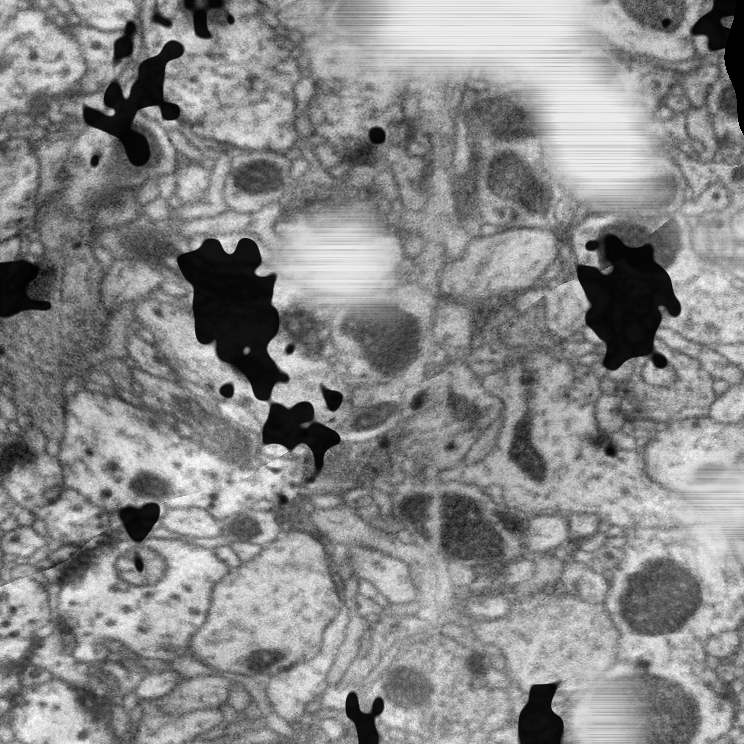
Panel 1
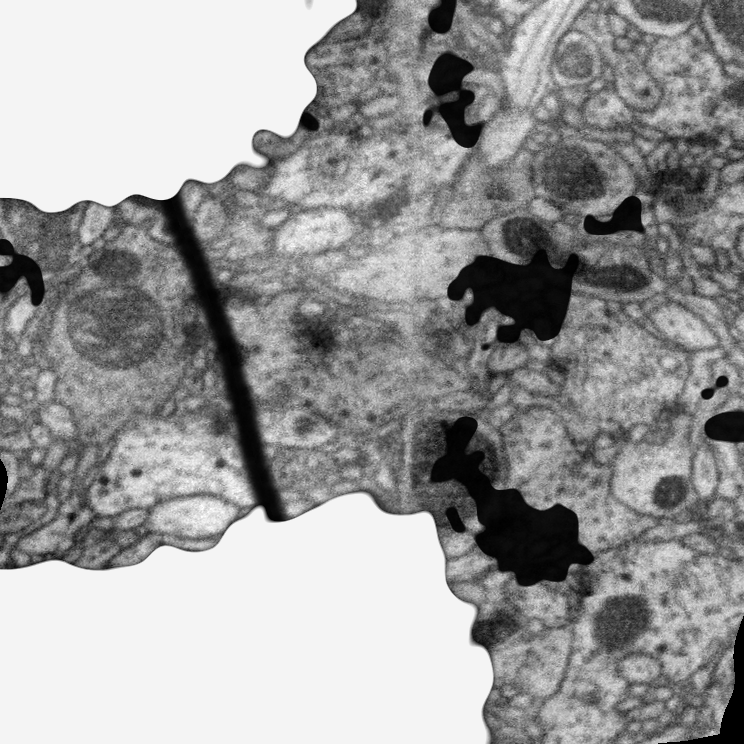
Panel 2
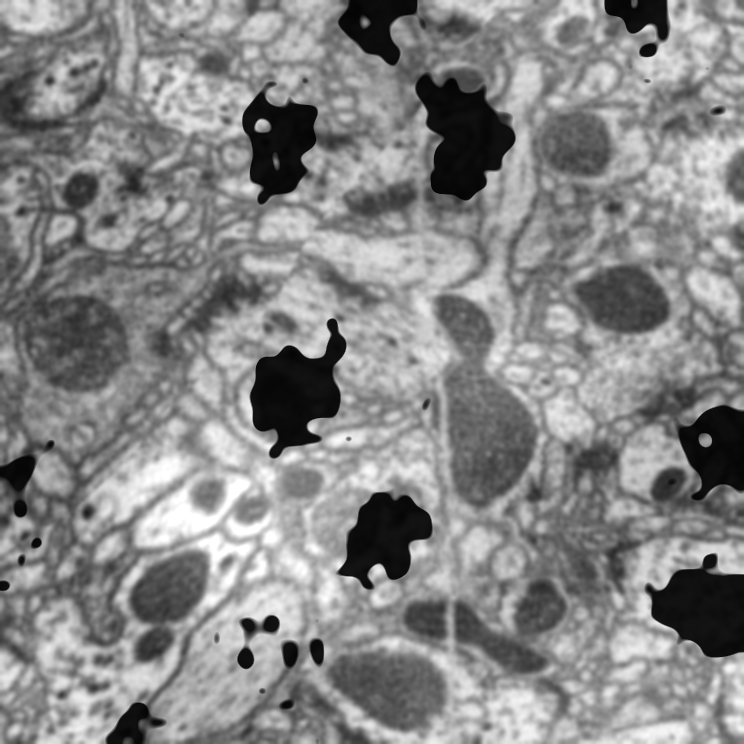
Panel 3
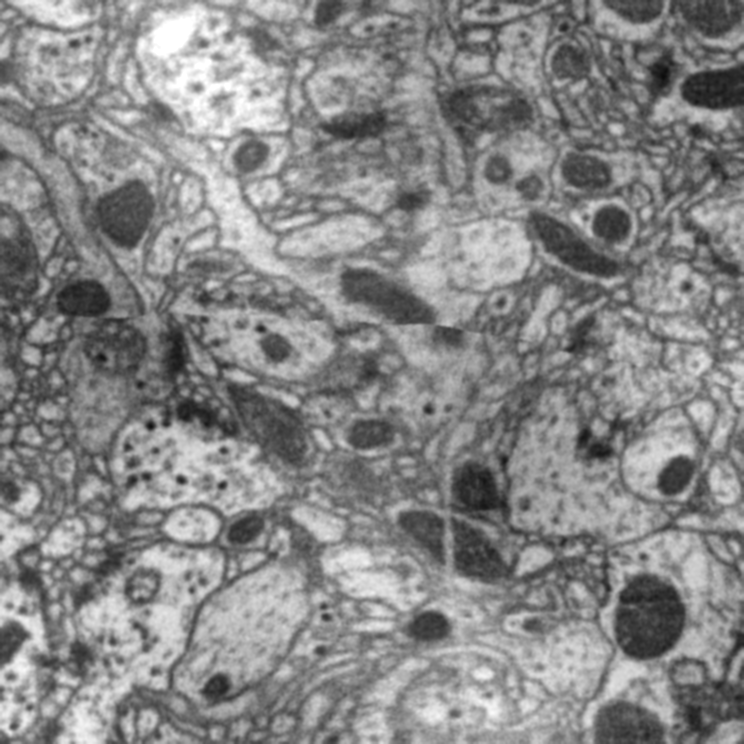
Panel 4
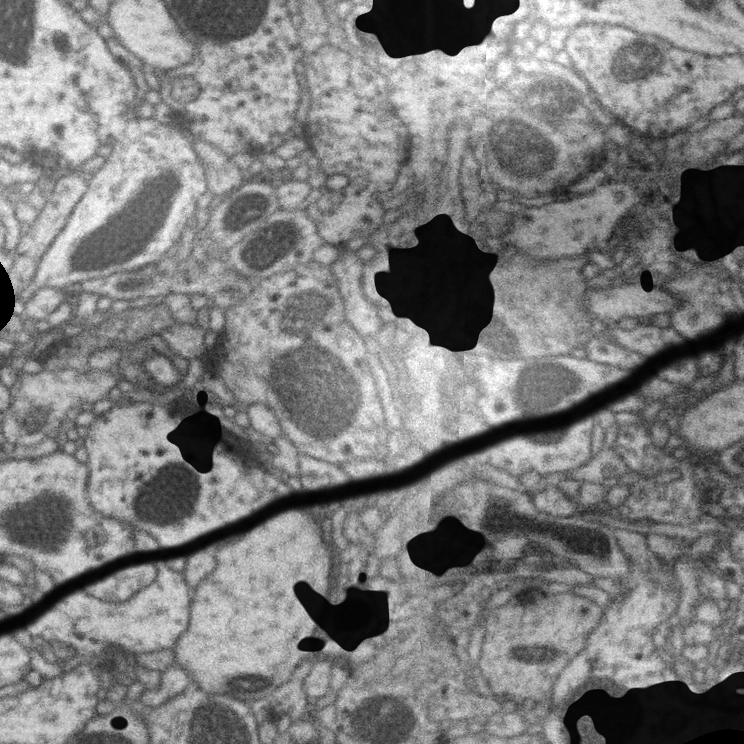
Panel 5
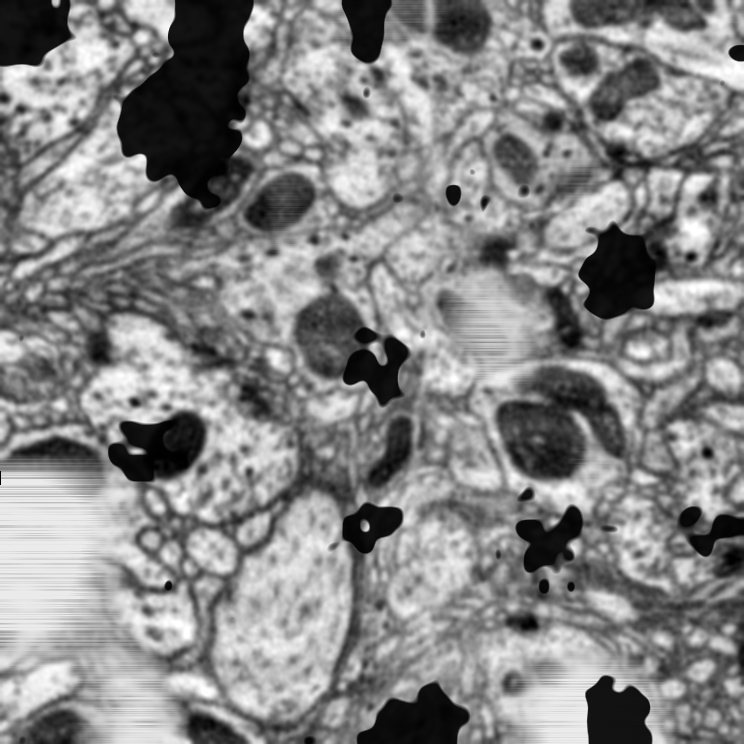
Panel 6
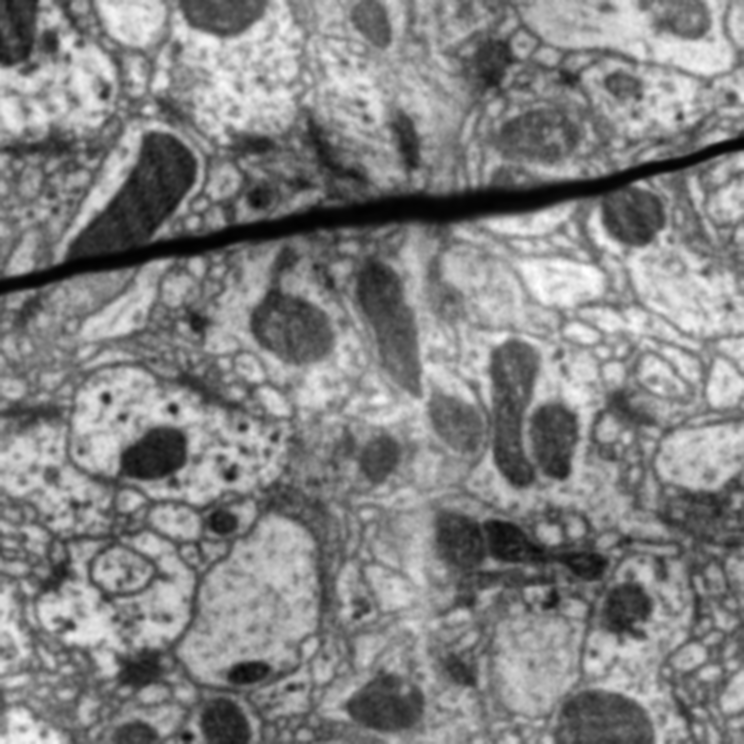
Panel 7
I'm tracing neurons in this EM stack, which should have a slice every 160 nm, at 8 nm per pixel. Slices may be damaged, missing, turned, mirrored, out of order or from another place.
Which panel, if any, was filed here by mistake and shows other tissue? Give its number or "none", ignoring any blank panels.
none

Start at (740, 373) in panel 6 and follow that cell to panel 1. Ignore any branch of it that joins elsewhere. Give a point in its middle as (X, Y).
(729, 409)

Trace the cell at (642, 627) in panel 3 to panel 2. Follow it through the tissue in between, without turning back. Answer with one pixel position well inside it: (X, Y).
(640, 669)

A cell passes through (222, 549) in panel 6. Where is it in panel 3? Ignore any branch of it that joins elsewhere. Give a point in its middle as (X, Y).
(202, 502)

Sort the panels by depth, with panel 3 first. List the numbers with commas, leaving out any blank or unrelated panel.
3, 2, 4, 1, 7, 5, 6

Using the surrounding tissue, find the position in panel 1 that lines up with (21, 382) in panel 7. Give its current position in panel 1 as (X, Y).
(4, 406)

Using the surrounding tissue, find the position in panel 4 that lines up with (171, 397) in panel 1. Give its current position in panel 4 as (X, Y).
(214, 385)

